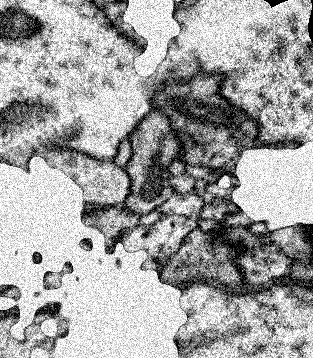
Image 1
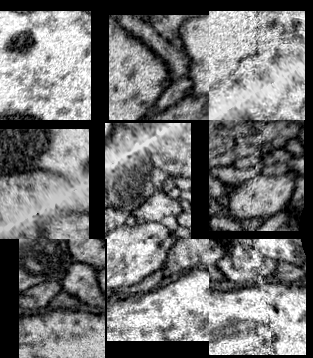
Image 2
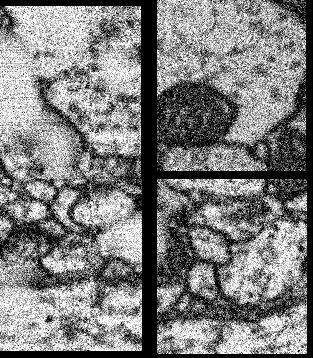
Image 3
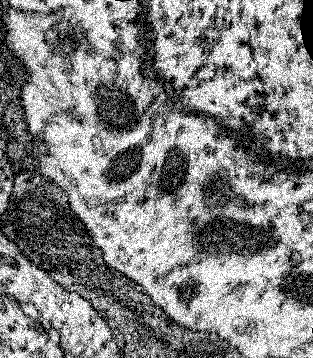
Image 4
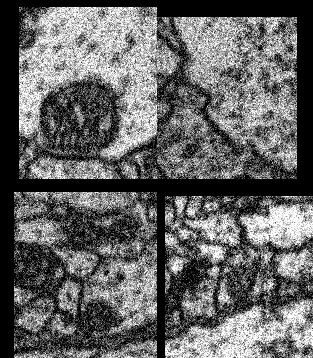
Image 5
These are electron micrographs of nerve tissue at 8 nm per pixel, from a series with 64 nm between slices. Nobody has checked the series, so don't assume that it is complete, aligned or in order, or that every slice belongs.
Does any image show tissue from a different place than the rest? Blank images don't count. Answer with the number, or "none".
4

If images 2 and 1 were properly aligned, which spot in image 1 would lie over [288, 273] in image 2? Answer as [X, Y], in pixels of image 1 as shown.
[299, 271]

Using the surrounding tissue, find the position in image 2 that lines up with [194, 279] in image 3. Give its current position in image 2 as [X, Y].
[70, 278]

